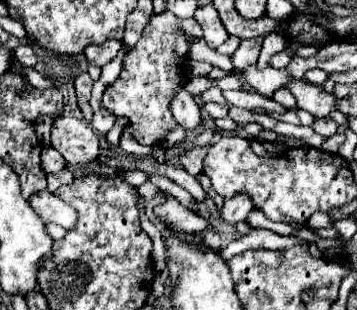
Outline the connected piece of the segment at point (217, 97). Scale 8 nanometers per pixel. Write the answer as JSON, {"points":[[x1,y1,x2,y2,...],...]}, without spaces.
{"points":[[211,87,201,93,202,100,204,103,216,102,219,104,226,105,226,101,223,98,222,91,217,87]]}

